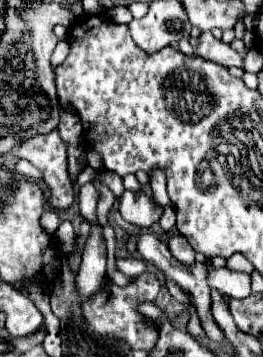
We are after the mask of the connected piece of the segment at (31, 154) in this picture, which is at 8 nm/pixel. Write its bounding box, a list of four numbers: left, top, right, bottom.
[16,130,74,210]

